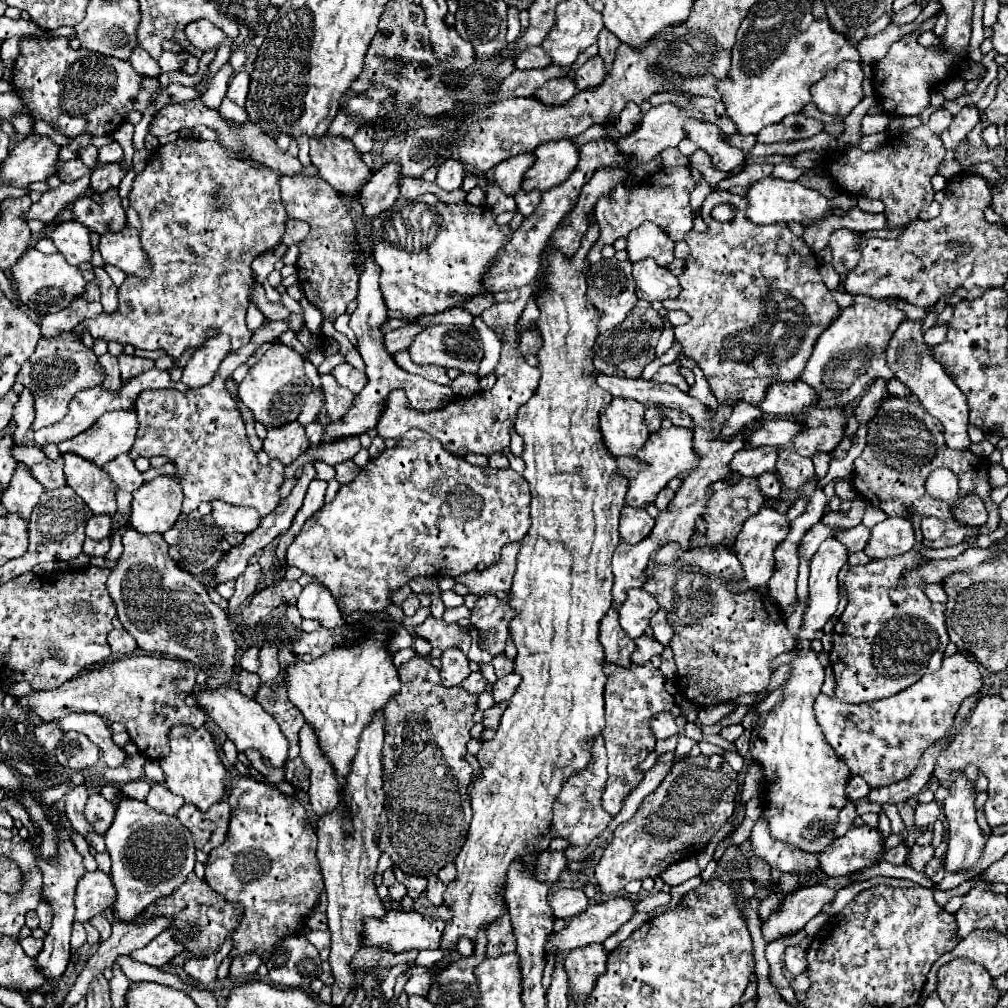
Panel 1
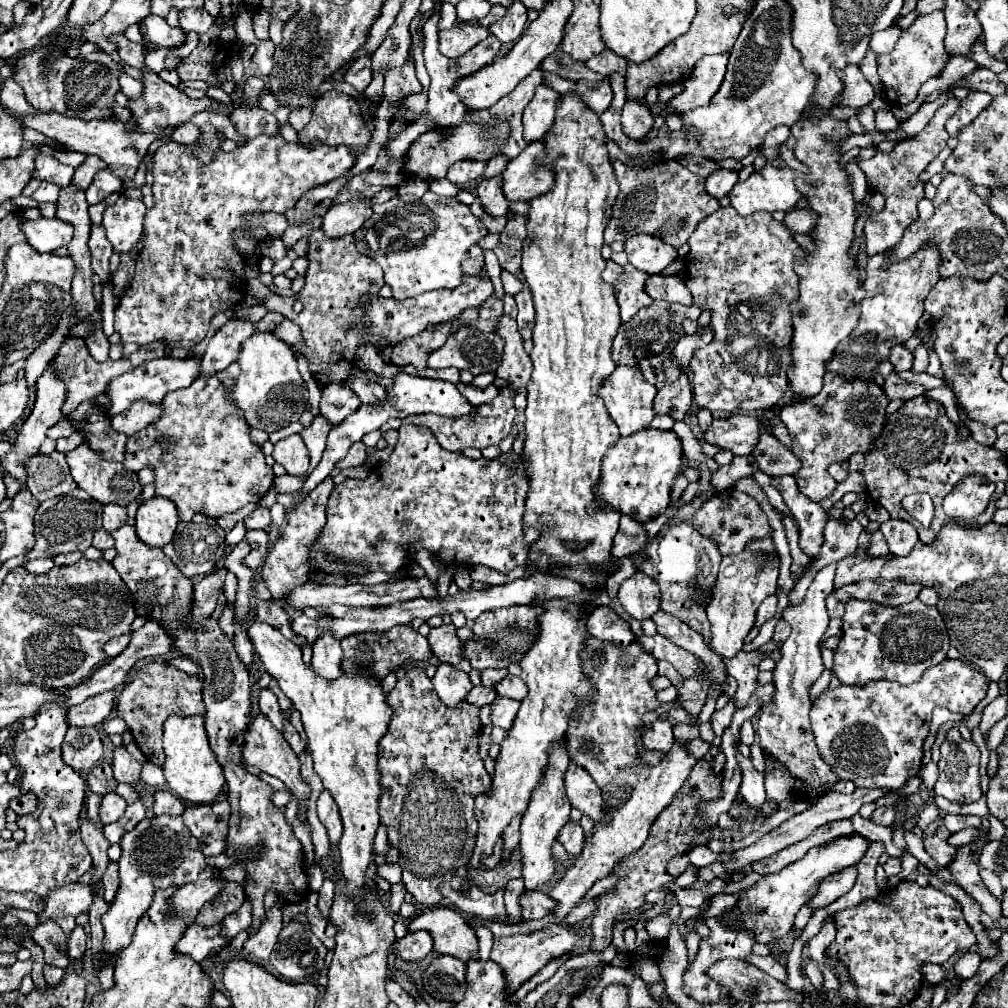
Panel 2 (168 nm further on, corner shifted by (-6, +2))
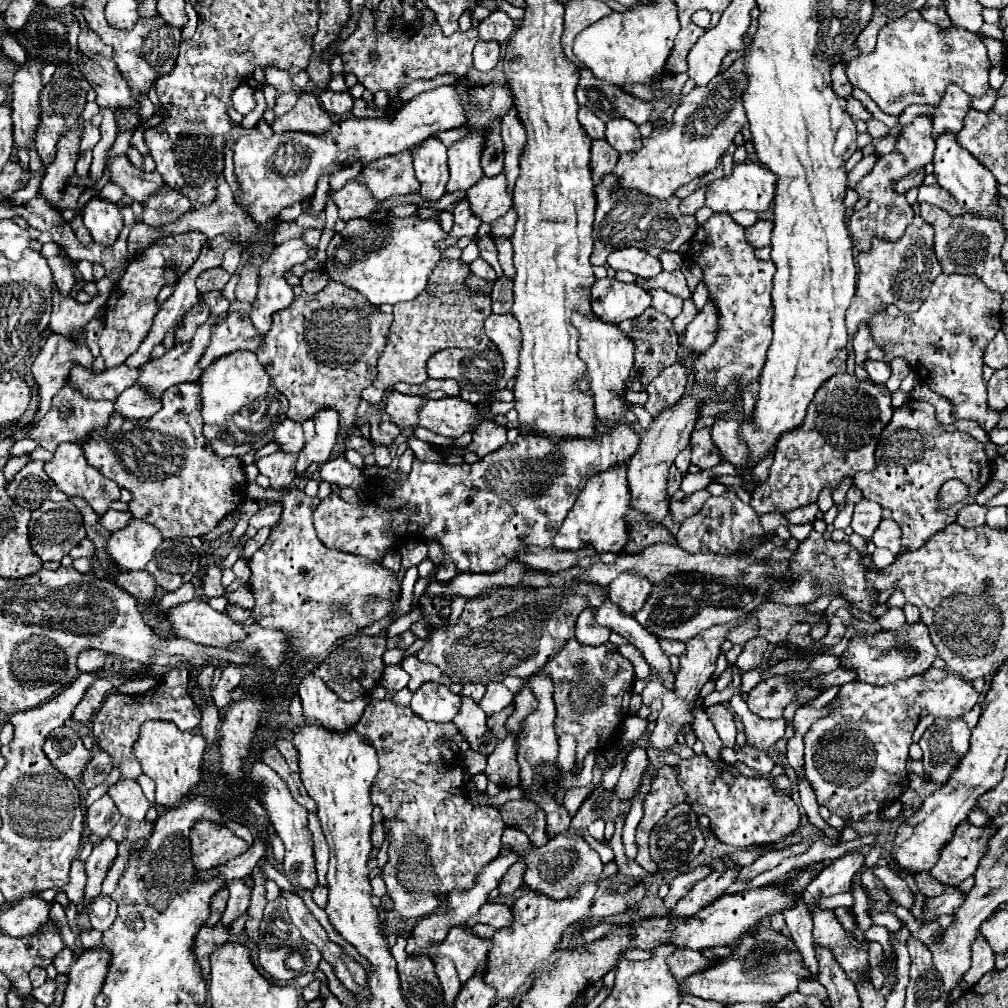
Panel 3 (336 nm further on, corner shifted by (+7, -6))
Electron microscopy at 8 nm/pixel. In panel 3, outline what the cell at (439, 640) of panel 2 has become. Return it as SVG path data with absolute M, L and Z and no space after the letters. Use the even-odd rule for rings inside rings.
M409 656L403 660L401 668L411 676L407 688L411 692L415 692L421 684L425 682L437 682L437 684L443 684L443 686L451 686L451 678L447 678L439 668L435 668L433 664L423 664L417 660L417 656Z

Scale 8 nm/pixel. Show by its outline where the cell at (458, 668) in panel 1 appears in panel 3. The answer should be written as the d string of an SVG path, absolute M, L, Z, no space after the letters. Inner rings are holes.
M423 684L413 694L411 710L425 722L451 722L459 714L461 698L443 684Z

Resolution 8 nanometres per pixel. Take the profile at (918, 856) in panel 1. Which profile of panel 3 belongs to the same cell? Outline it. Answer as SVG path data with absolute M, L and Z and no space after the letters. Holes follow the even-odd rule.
M961 822L953 840L943 848L931 876L945 886L959 886L965 878L975 874L979 860L987 852L987 842L995 832L993 826L977 828L969 822Z

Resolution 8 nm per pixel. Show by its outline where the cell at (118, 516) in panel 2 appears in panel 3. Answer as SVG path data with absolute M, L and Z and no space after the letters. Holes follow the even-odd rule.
M107 510L101 516L101 524L109 530L109 532L117 532L123 530L125 526L129 526L131 522L131 512L117 512L117 510Z

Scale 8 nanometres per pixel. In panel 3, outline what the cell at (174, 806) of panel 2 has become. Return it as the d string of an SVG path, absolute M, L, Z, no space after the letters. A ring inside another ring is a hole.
M123 816L123 818L119 820L119 824L109 832L109 836L111 836L117 844L125 842L125 838L135 844L135 842L145 840L147 836L151 836L151 828L153 828L153 824L151 824L149 820L137 822L137 820L127 820L127 818Z

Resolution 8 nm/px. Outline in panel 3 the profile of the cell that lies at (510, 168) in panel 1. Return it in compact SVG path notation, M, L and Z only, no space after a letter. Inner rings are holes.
M461 200L457 202L455 210L453 210L453 216L455 216L455 224L453 224L453 230L449 232L449 236L445 240L441 240L439 244L435 244L437 248L441 250L447 250L451 246L455 246L459 242L459 238L467 236L467 238L473 238L477 228L481 226L481 220L475 220L471 216L471 208L467 208L467 200Z

